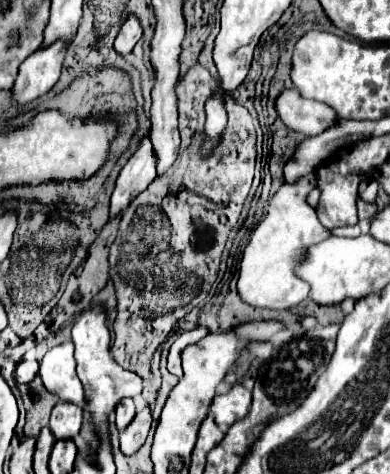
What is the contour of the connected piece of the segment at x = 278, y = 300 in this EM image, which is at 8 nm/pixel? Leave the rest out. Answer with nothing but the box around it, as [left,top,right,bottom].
[238,173,330,309]

